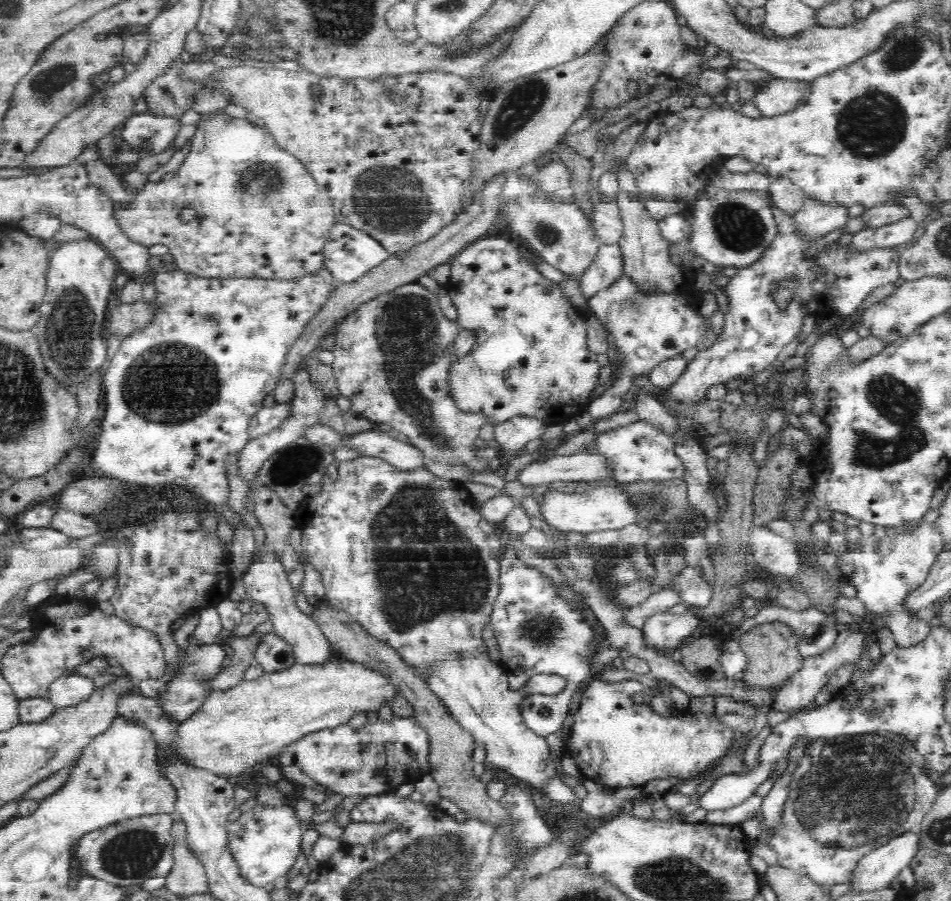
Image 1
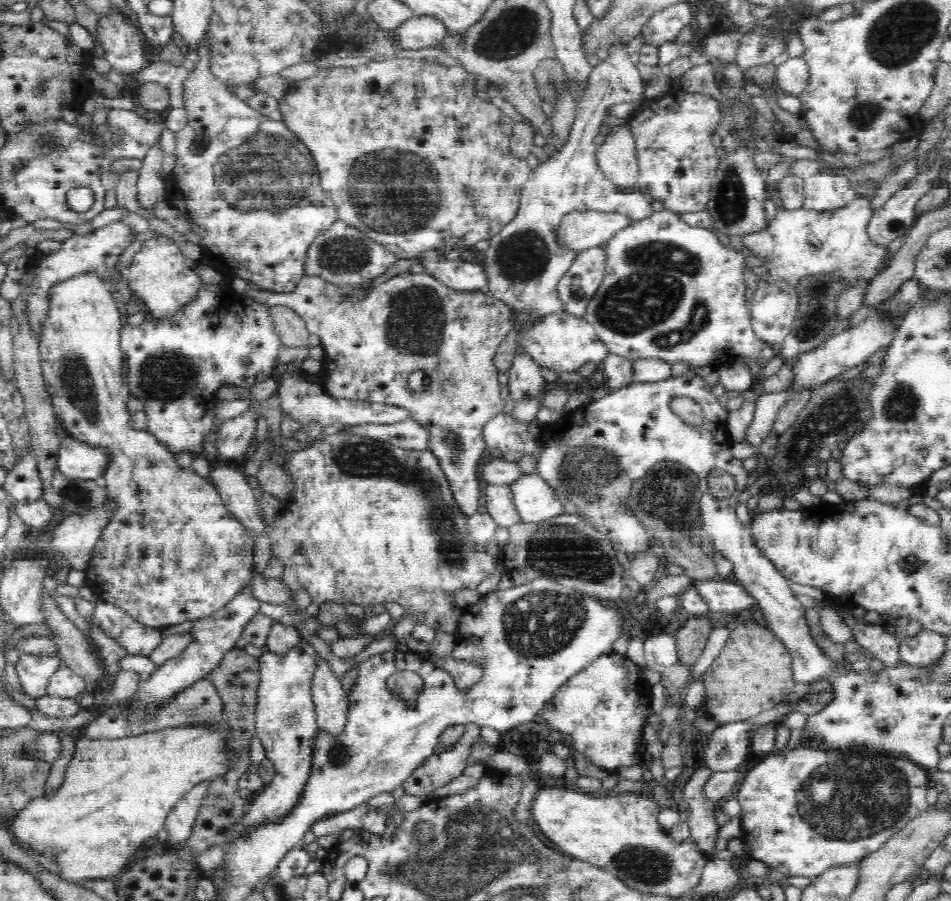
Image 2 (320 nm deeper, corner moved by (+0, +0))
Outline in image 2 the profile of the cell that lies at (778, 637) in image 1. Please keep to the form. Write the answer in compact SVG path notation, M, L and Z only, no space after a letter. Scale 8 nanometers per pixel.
M754 622L740 623L706 674L708 700L704 709L721 724L745 721L774 708L793 689L792 656L767 628Z

